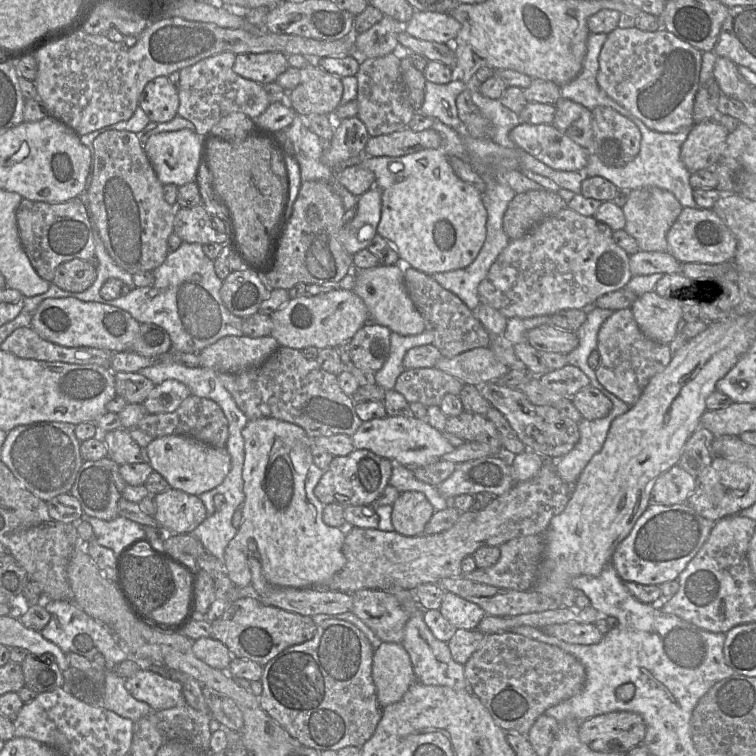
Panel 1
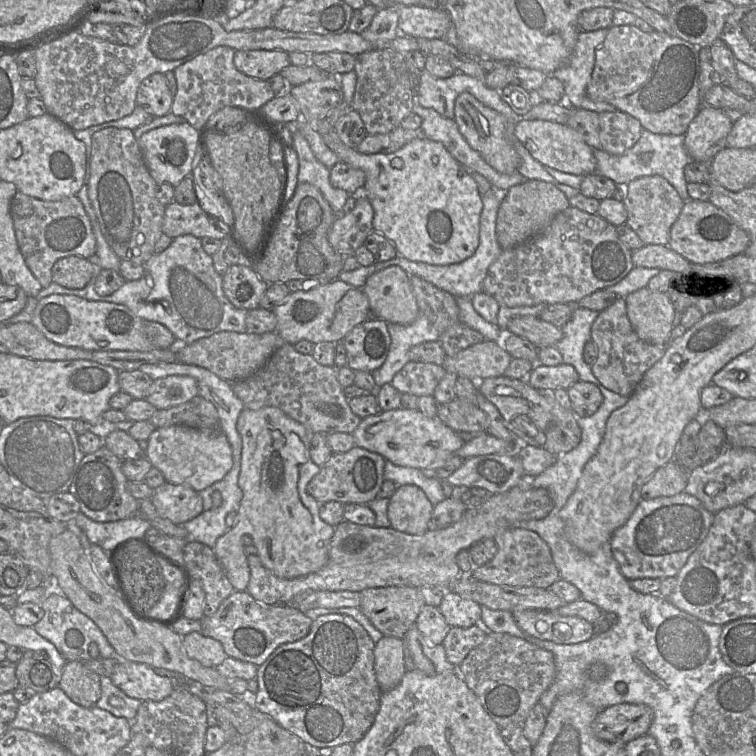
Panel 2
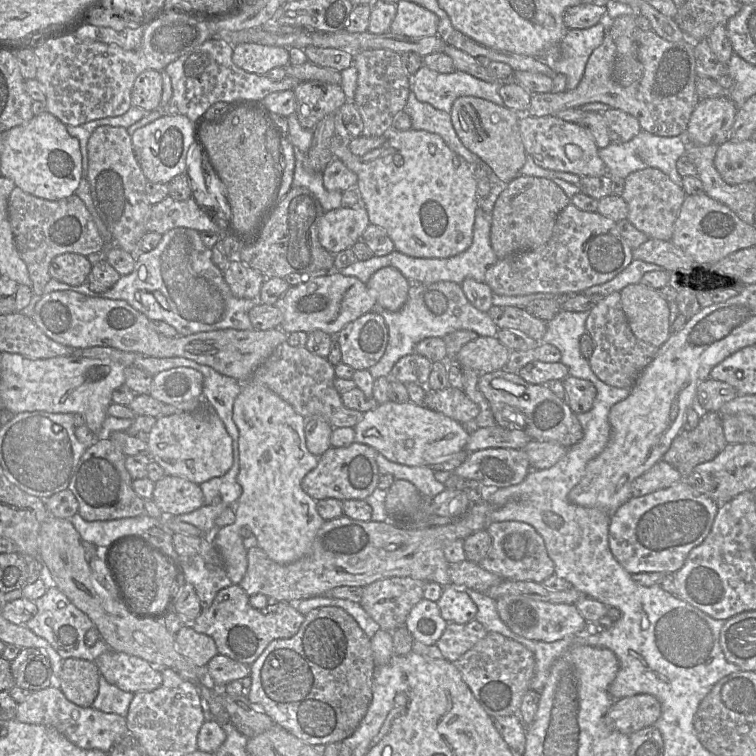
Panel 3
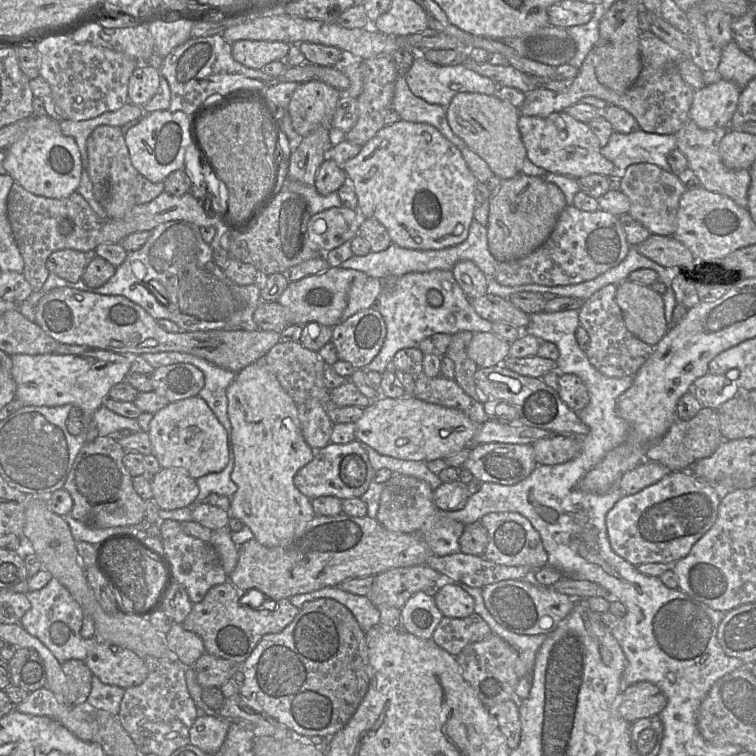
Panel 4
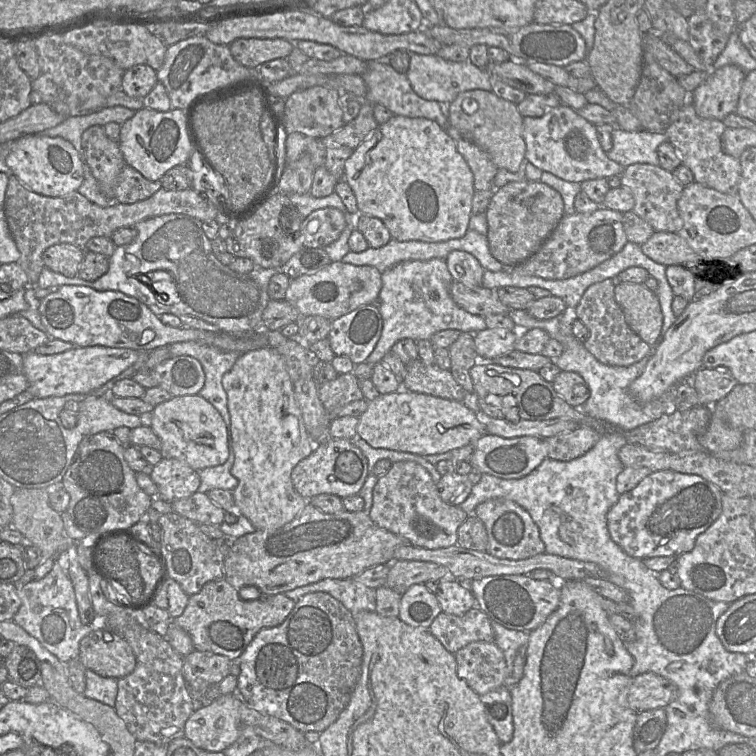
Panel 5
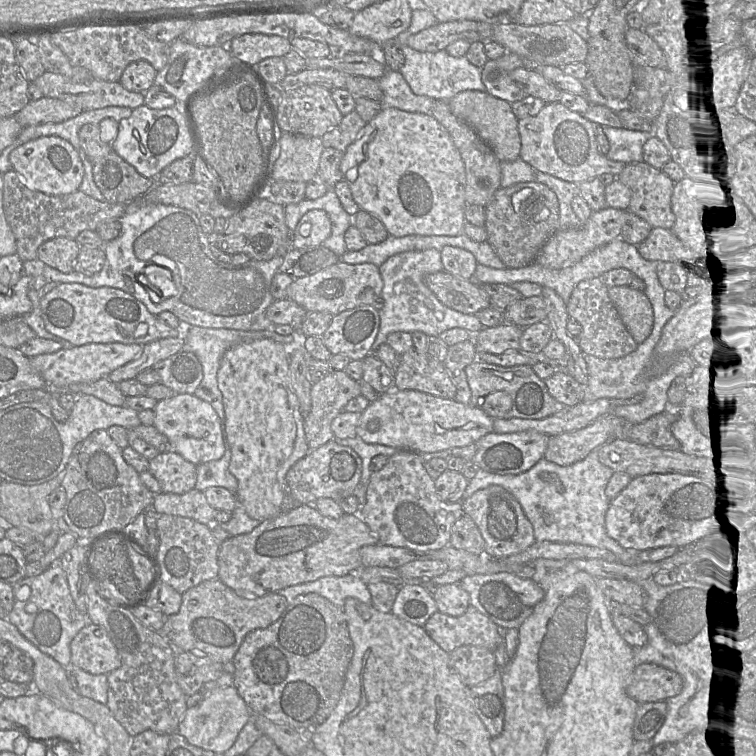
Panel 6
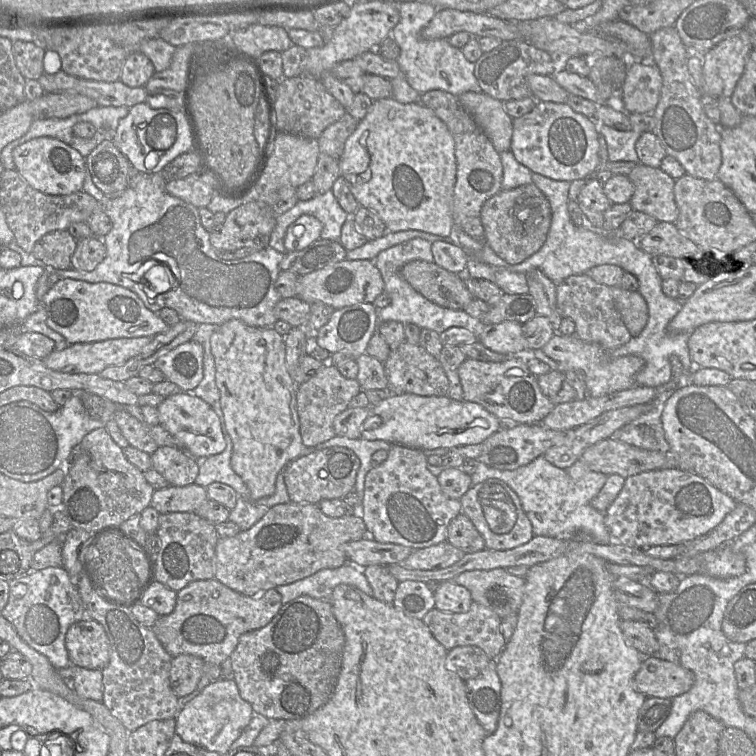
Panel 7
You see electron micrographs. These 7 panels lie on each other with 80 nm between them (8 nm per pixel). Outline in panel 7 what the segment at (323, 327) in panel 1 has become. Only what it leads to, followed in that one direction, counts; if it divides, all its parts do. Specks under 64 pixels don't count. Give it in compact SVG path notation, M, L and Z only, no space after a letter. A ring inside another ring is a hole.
M342 260L299 276L297 281L297 297L309 304L323 302L335 310L358 303L372 303L383 291L381 273L370 260Z

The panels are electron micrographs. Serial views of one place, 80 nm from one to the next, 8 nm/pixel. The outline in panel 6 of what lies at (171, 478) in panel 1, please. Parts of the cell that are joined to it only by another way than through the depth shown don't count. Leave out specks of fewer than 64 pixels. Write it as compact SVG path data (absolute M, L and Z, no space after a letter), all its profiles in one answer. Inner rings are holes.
M177 393L170 398L158 401L153 411L153 426L168 438L170 451L180 454L195 465L218 460L224 455L225 445L220 419L207 401L194 394Z

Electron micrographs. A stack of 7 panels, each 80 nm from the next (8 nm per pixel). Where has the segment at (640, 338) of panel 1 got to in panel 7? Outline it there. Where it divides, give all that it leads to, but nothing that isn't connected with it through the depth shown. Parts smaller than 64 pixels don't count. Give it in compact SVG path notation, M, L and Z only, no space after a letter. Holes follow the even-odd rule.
M586 274L572 275L556 285L557 308L562 317L570 318L576 326L576 336L596 343L608 352L625 345L632 338L616 307L610 287L595 282Z

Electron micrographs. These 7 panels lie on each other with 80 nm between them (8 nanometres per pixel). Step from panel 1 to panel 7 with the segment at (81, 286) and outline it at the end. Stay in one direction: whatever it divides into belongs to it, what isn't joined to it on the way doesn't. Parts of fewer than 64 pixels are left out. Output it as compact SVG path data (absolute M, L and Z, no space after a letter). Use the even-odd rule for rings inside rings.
M56 230L43 235L34 245L32 254L49 269L71 268L71 256L77 246L67 230Z

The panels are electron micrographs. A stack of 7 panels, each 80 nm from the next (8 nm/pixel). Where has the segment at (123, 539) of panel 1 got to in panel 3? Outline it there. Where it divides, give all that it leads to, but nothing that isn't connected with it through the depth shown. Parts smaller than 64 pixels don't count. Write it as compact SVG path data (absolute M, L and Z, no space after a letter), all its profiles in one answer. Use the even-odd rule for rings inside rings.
M76 513L69 520L82 540L93 543L103 553L119 540L143 537L148 529L160 525L160 519L152 518L147 514L133 518L91 522Z

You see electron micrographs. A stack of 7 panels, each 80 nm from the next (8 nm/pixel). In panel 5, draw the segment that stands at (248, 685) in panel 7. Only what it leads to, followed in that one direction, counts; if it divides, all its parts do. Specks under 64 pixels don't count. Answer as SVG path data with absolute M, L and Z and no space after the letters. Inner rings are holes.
M314 592L295 602L282 624L259 631L238 660L237 695L244 703L289 723L303 733L321 733L338 719L350 701L361 675L363 646L352 613L331 595Z

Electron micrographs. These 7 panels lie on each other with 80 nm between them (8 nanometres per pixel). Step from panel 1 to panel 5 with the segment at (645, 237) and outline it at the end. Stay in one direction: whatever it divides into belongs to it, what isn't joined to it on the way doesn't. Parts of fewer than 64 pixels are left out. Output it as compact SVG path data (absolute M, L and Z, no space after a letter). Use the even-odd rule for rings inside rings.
M635 163L623 169L621 186L628 188L634 197L632 211L646 221L655 231L677 233L680 229L678 200L683 191L683 184L672 172L659 165Z

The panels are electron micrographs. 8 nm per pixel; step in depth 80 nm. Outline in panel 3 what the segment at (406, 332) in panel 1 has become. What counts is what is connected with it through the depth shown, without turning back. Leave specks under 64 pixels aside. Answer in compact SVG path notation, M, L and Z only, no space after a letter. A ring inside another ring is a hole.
M387 266L376 271L366 283L376 302L389 311L398 311L405 304L410 281L395 267Z

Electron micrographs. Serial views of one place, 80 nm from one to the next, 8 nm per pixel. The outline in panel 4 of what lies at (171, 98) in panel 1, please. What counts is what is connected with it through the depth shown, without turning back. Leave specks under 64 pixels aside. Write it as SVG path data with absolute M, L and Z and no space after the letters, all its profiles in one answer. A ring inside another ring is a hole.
M137 65L128 82L128 101L144 106L158 91L161 75L159 69Z

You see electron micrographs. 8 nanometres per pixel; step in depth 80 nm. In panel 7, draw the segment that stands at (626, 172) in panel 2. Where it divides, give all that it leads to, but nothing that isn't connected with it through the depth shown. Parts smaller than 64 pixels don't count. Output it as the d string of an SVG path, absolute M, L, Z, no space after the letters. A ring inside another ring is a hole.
M594 121L596 131L602 135L607 143L608 161L628 161L640 163L635 145L641 133L633 130L619 131L602 122Z

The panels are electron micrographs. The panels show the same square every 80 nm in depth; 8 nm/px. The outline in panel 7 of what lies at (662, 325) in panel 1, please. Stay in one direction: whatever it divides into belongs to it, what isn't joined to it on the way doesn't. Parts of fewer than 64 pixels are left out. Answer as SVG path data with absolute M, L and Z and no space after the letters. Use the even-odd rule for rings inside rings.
M613 286L610 289L616 307L630 334L632 337L640 335L649 317L646 300L638 291L625 290L619 286Z

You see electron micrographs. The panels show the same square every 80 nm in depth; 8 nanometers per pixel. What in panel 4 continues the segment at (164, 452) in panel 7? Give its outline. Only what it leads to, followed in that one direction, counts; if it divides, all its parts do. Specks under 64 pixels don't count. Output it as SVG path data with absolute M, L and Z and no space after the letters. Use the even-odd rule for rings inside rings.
M161 468L150 480L153 501L160 509L175 510L197 502L198 484L182 469Z

